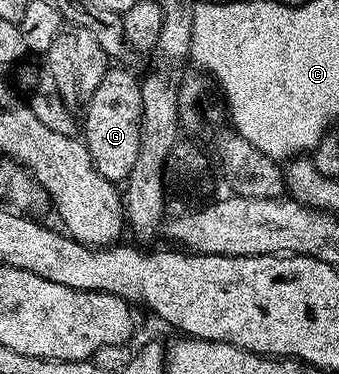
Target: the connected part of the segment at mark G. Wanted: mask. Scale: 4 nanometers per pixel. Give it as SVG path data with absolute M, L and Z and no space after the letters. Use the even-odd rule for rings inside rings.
M109 68L98 83L98 91L86 102L88 114L82 117L82 140L90 151L94 167L113 183L127 182L140 154L140 120L142 119L141 78L128 69Z

